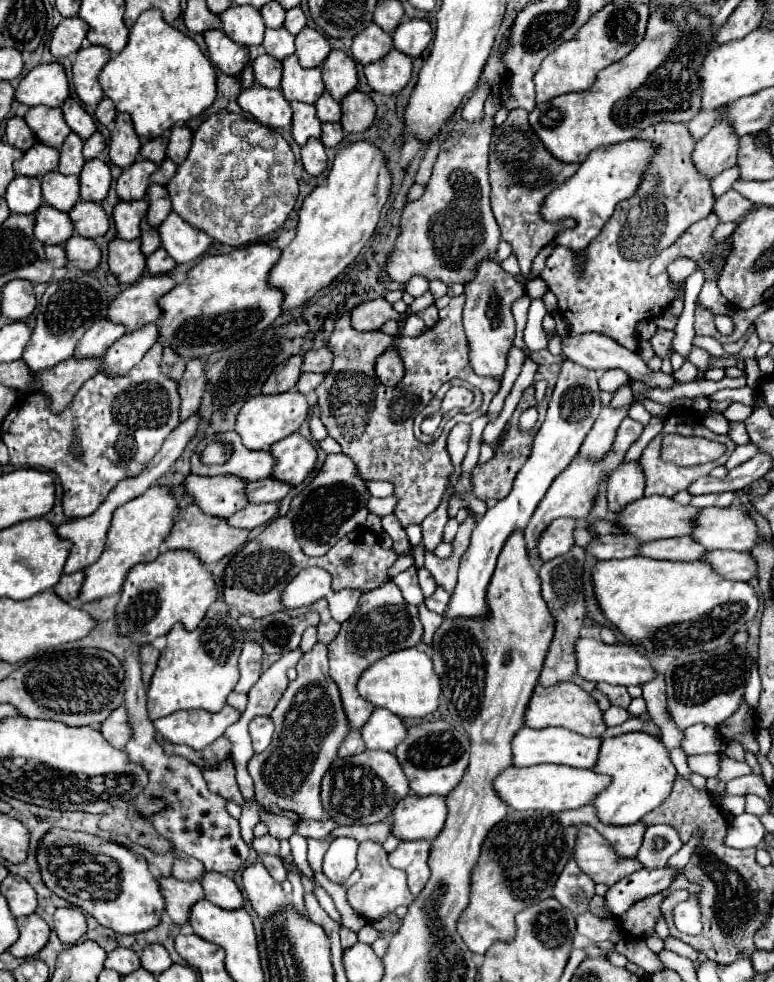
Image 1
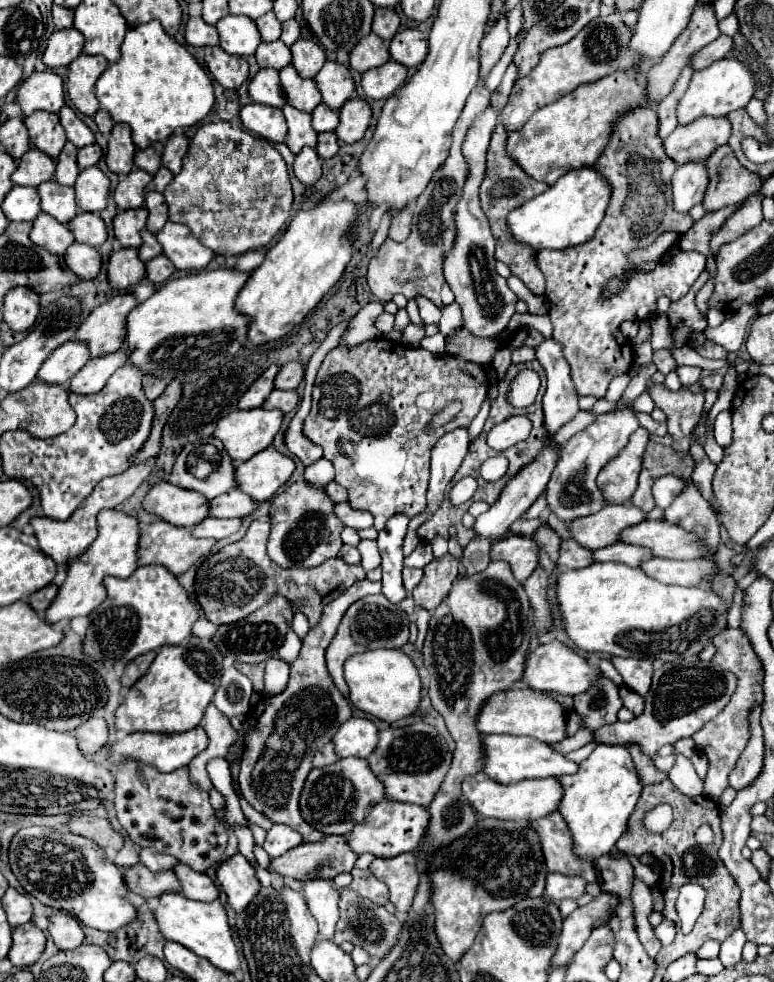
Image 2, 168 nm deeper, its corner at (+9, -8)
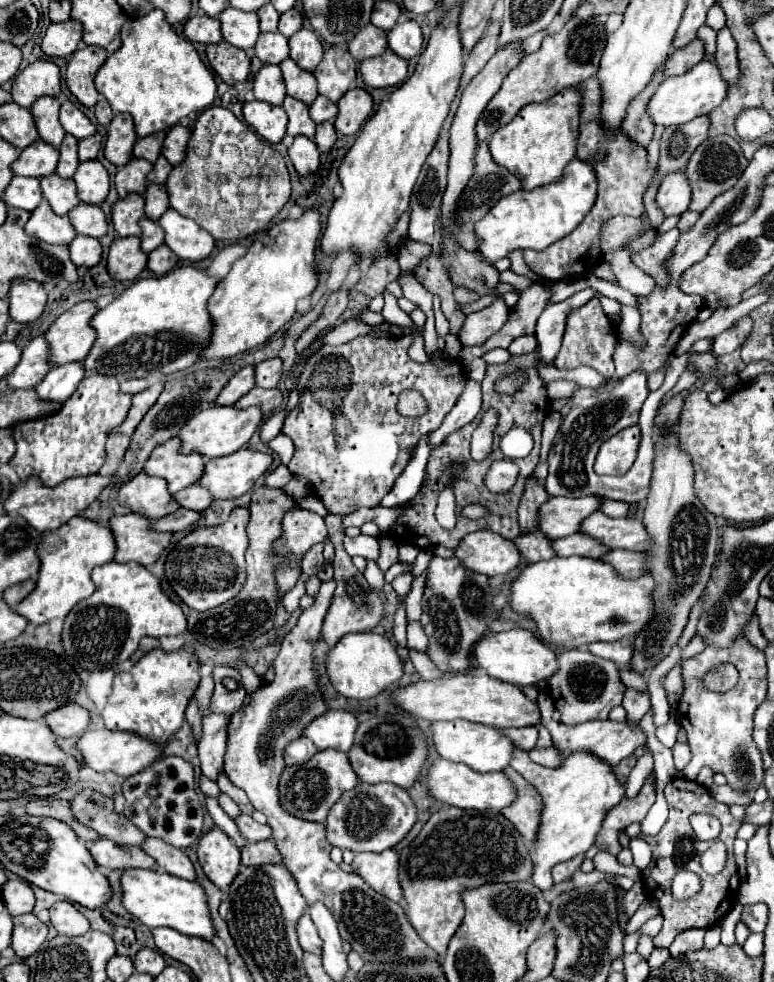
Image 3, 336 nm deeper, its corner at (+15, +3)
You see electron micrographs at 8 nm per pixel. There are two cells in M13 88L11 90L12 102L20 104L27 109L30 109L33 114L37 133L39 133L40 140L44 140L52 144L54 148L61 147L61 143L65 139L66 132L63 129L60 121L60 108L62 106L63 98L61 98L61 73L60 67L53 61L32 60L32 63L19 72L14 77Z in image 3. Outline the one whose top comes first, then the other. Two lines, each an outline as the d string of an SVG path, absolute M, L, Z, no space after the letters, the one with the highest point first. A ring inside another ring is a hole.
M33 59L25 70L14 77L12 86L12 102L27 109L41 97L61 97L60 67L48 59Z
M44 96L30 107L40 140L52 144L57 149L61 147L66 135L60 121L62 101L61 97Z

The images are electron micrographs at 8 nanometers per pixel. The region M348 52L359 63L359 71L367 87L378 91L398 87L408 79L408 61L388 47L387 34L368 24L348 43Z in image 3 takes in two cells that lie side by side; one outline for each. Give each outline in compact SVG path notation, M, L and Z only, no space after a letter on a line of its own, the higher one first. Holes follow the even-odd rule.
M374 24L365 26L364 29L360 30L360 33L356 34L356 38L348 43L348 52L358 63L375 56L381 56L387 48L386 32Z
M388 47L381 56L375 56L359 63L359 71L367 87L378 91L398 87L408 79L408 61L397 56Z

